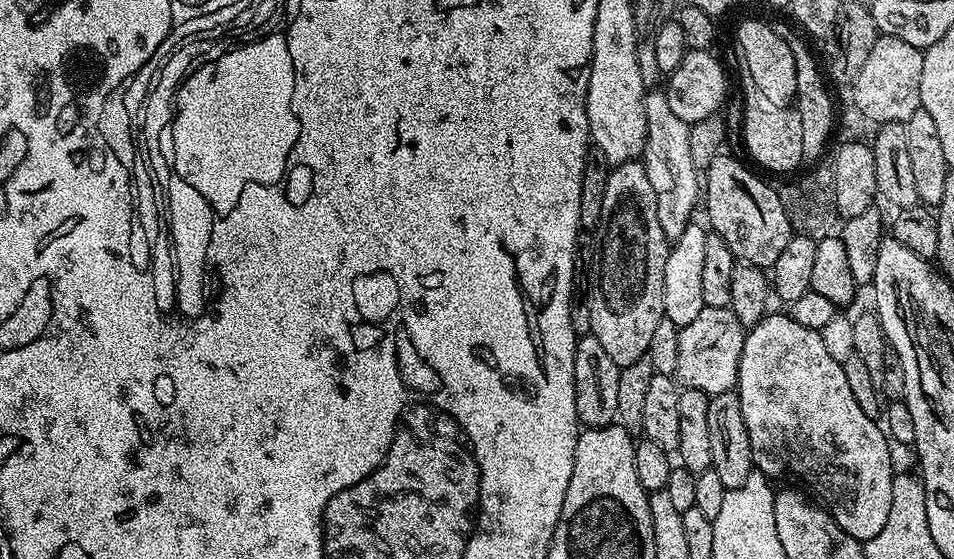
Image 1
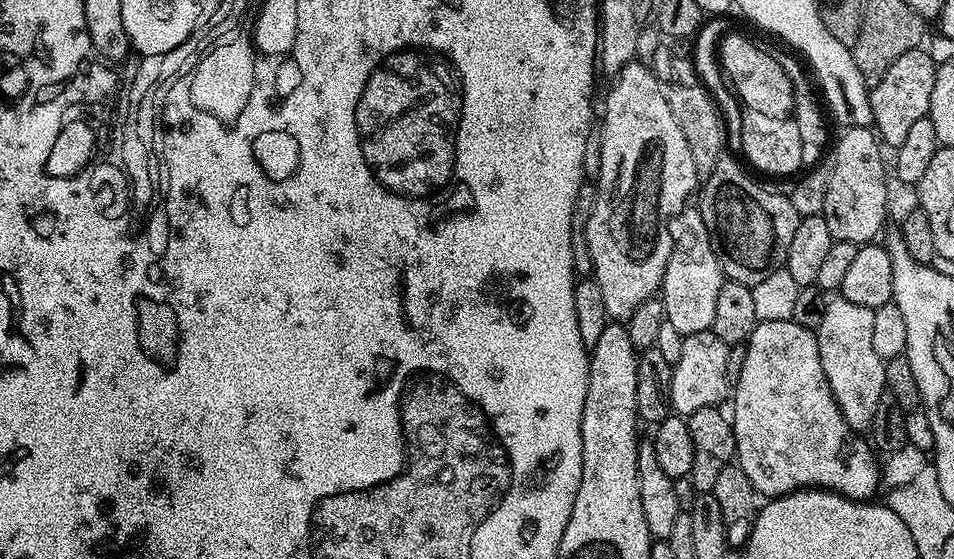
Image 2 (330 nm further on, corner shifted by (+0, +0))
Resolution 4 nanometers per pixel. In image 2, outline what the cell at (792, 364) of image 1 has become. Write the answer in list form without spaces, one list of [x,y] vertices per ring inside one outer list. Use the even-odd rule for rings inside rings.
[[[791,319],[783,320],[782,322],[759,321],[755,330],[748,335],[746,341],[746,362],[742,362],[742,374],[734,381],[734,391],[730,396],[731,404],[730,419],[732,429],[734,430],[734,438],[736,439],[735,459],[738,461],[741,470],[746,474],[746,478],[750,478],[754,490],[761,497],[775,498],[785,496],[791,492],[798,491],[799,488],[826,488],[830,492],[837,492],[851,500],[871,501],[875,497],[872,495],[875,494],[876,487],[881,487],[882,468],[878,463],[877,453],[874,451],[873,445],[861,433],[855,432],[846,422],[846,418],[842,418],[842,410],[838,410],[838,402],[834,402],[834,394],[830,390],[830,382],[826,382],[826,374],[822,370],[822,358],[818,358],[818,342],[813,329],[806,326],[798,326],[798,322],[794,322]]]

